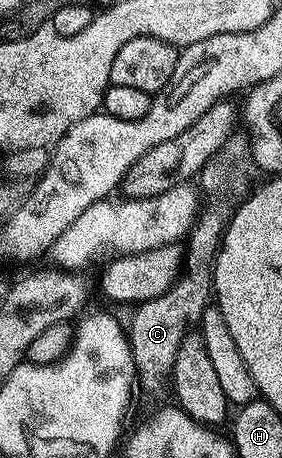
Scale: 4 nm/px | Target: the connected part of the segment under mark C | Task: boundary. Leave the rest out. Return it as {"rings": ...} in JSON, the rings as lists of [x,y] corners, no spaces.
{"rings":[[[235,132],[228,136],[228,140],[224,140],[212,160],[208,160],[208,164],[204,164],[202,171],[196,175],[200,205],[194,227],[184,239],[182,268],[178,271],[178,279],[168,288],[168,292],[164,292],[164,296],[156,296],[156,300],[141,303],[135,309],[138,311],[130,318],[130,326],[128,322],[136,382],[150,394],[158,394],[170,386],[172,366],[176,364],[176,354],[180,352],[182,342],[191,329],[190,322],[201,323],[204,308],[211,305],[214,262],[218,259],[218,249],[222,247],[222,238],[226,235],[232,216],[252,193],[254,174],[256,167],[251,135]]]}

